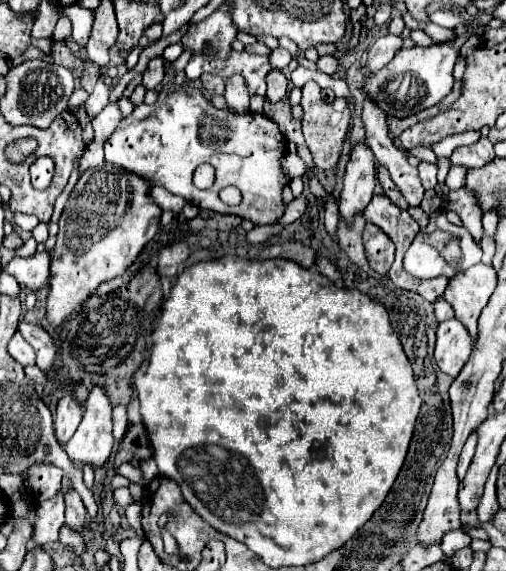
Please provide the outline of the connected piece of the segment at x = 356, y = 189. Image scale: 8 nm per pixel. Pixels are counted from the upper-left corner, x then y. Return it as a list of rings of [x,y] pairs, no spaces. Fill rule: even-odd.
[[[359,141],[351,147],[347,161],[343,191],[339,197],[339,213],[351,221],[355,213],[361,213],[373,197],[375,189],[375,155],[367,143]]]

